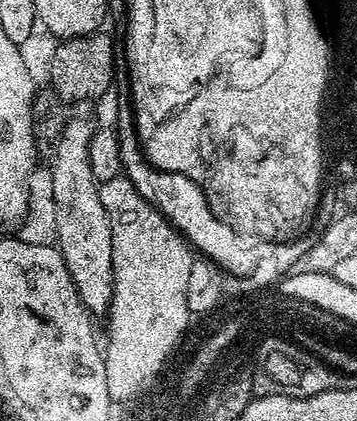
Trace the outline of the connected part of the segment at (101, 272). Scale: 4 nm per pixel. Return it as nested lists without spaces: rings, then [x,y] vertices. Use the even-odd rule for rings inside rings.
[[[71,116],[66,122],[62,136],[53,146],[54,162],[48,168],[52,175],[53,198],[56,207],[56,231],[58,241],[56,247],[62,252],[64,263],[68,267],[68,275],[72,275],[72,283],[84,303],[84,307],[92,315],[109,314],[110,300],[114,290],[114,268],[112,267],[112,227],[108,223],[108,215],[100,203],[98,194],[99,181],[92,175],[90,166],[90,147],[94,140],[96,125],[86,117]]]

